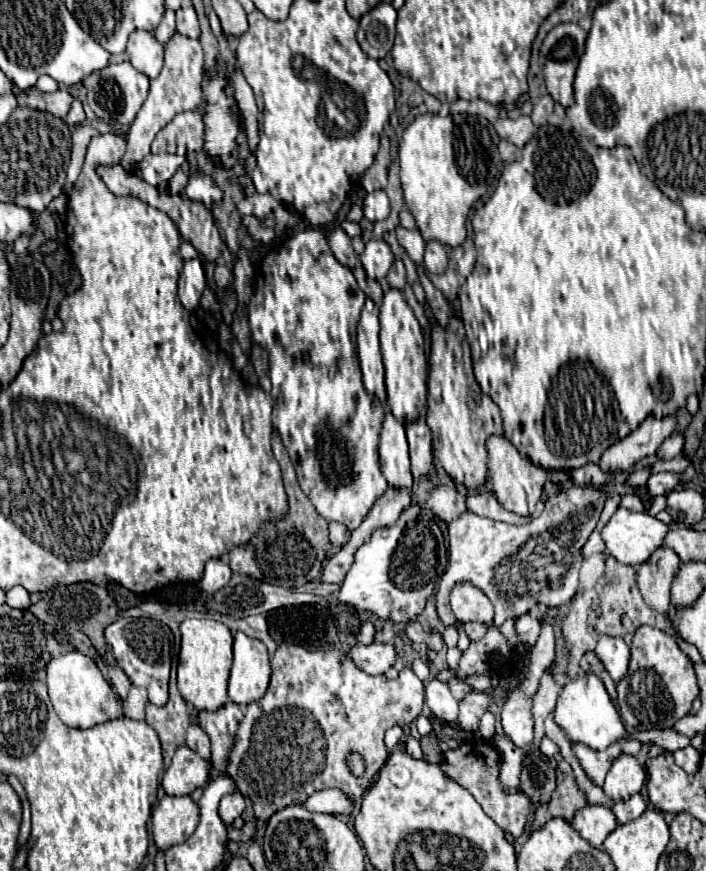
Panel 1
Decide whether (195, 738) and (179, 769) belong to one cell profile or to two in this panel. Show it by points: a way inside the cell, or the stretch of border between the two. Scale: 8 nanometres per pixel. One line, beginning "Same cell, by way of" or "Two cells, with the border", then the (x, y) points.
Two cells, with the border (185, 744), (188, 745), (188, 747), (190, 747), (192, 751), (195, 751), (196, 753), (198, 753), (198, 755), (201, 755), (204, 759), (210, 760)

